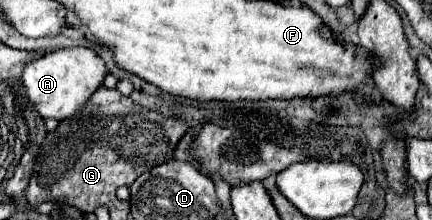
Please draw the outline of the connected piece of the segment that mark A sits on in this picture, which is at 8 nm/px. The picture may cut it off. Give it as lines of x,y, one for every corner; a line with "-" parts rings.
65,47
45,53
41,59
31,61
23,71
23,85
27,89
29,101
35,105
41,117
49,119
71,119
85,107
91,95
103,85
107,77
107,65
101,63
101,57
89,47

